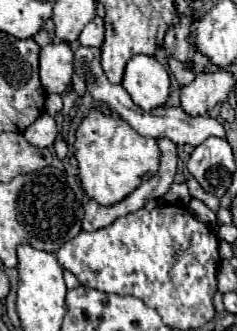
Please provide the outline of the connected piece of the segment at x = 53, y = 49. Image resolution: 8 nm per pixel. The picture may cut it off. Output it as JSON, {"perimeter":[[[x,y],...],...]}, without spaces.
{"perimeter":[[[51,42],[41,48],[39,76],[45,92],[61,94],[71,84],[73,52],[67,42]]]}

